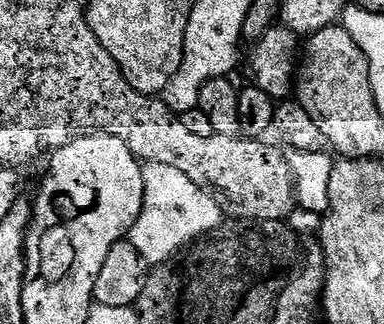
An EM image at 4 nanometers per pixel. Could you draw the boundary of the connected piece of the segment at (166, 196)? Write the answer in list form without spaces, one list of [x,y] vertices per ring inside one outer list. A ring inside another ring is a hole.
[[[148,164],[143,167],[145,200],[141,214],[130,227],[128,240],[140,254],[143,263],[155,266],[181,250],[198,237],[215,233],[224,221],[222,207],[176,168]],[[160,179],[163,182],[160,182]]]

